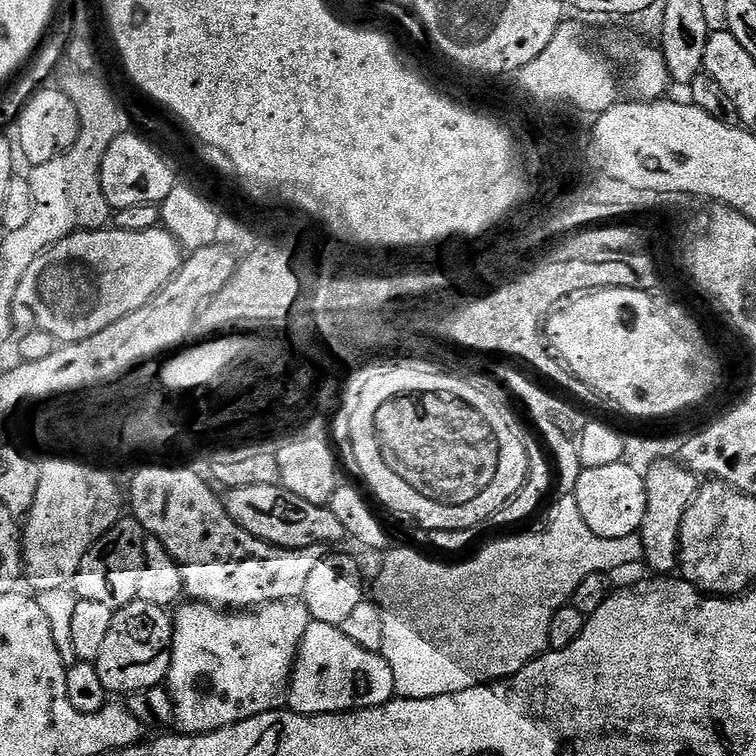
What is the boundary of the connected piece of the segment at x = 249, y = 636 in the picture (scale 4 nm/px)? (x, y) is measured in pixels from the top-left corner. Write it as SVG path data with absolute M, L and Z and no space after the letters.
M279 600L276 604L262 604L255 610L221 610L211 604L187 602L174 612L172 621L172 661L168 667L166 687L174 701L174 720L180 723L185 733L199 734L202 732L217 732L220 728L229 728L239 720L249 720L263 712L275 712L285 703L292 678L292 665L296 663L296 652L300 649L302 638L306 634L306 626L310 622L308 609L300 602Z

